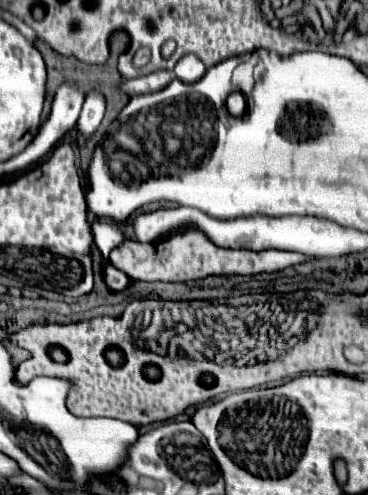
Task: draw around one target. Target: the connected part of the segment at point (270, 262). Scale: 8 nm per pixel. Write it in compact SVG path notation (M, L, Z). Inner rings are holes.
M186 229L174 233L170 239L160 243L140 243L126 239L120 249L112 251L112 265L124 271L134 281L164 281L164 283L186 283L204 279L208 275L260 275L260 273L274 273L284 271L286 267L300 265L310 261L310 257L302 253L288 253L288 251L234 251L216 247L202 231Z

